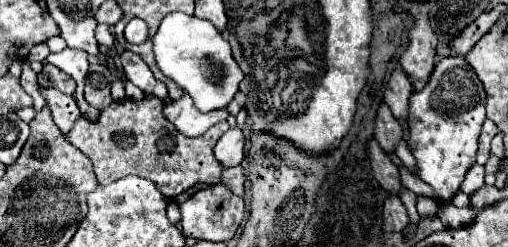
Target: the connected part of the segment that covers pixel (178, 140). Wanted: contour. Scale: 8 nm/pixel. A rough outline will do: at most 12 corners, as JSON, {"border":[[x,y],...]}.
{"border":[[160,98],[80,116],[66,140],[102,186],[128,174],[166,198],[218,184],[218,122],[188,138]]}

